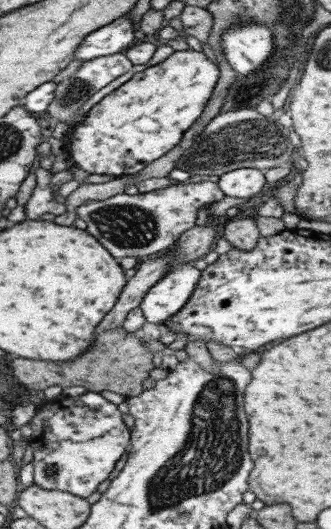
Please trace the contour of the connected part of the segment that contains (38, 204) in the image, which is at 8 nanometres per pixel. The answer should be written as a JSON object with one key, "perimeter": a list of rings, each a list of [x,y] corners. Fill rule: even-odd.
{"perimeter":[[[38,168],[32,170],[35,177],[35,186],[33,188],[30,199],[24,205],[24,215],[26,219],[36,220],[43,213],[52,213],[55,216],[61,216],[67,209],[64,204],[56,203],[52,199],[54,192],[50,185],[50,175],[48,171],[38,171]]]}

